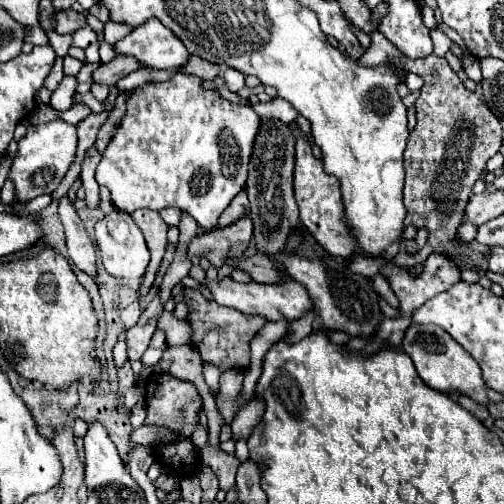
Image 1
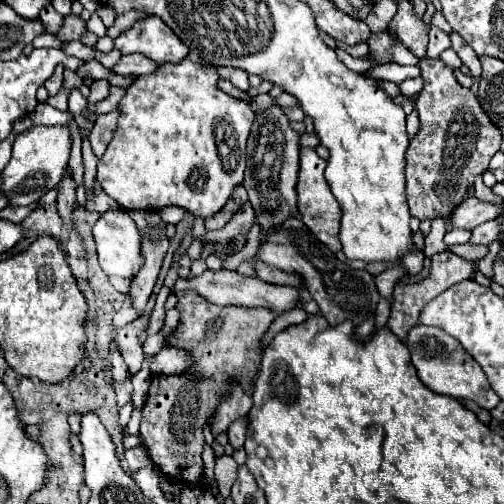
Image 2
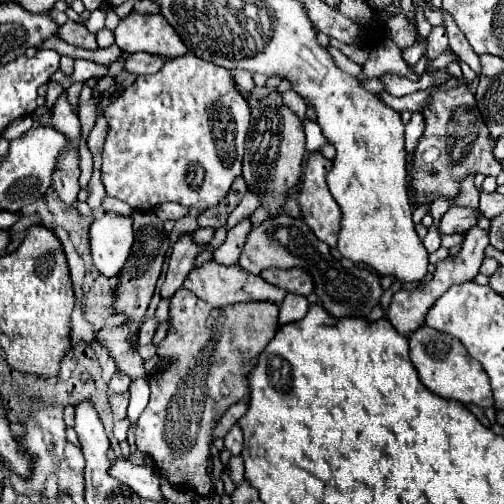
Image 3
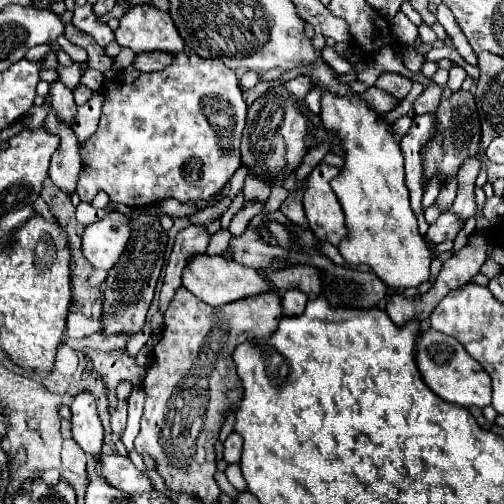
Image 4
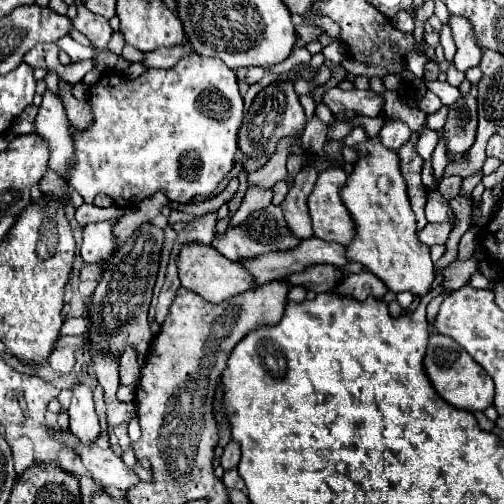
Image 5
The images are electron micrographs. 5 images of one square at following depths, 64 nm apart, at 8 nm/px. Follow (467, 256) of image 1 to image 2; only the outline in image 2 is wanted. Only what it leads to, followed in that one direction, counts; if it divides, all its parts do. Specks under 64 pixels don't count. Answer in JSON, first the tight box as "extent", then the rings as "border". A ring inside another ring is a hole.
{"extent":[406,58,502,220],"border":[[[422,58],[418,60],[416,66],[420,68],[420,74],[426,84],[418,94],[415,103],[415,109],[418,110],[418,118],[420,118],[420,128],[416,136],[410,140],[410,146],[406,150],[406,200],[410,206],[410,216],[414,218],[434,220],[440,216],[446,220],[464,202],[464,196],[468,188],[474,184],[474,178],[486,172],[490,158],[500,150],[502,132],[490,120],[490,116],[482,110],[472,90],[460,86],[454,76],[454,70],[448,68],[442,60]]]}

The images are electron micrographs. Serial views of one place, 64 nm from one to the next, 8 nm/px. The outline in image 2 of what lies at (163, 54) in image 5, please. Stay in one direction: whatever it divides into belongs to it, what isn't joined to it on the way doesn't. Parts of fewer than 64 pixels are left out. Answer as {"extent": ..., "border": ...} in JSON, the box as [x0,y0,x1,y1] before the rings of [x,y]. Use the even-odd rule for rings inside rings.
{"extent":[110,54,156,76],"border":[[[136,54],[122,56],[120,62],[110,68],[110,72],[118,76],[130,76],[130,74],[142,76],[142,74],[152,74],[154,70],[156,70],[156,64],[152,64],[152,60],[144,60],[144,56],[136,56]]]}

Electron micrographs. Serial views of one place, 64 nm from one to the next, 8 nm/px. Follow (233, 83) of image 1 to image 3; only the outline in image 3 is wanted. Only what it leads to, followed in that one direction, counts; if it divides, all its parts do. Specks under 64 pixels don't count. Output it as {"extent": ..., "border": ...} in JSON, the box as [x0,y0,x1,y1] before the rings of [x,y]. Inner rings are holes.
{"extent":[234,70,254,92],"border":[[[236,70],[236,72],[234,72],[234,82],[236,82],[236,86],[242,88],[244,92],[252,92],[252,90],[254,90],[254,80],[252,80],[252,74],[250,74],[250,72]]]}

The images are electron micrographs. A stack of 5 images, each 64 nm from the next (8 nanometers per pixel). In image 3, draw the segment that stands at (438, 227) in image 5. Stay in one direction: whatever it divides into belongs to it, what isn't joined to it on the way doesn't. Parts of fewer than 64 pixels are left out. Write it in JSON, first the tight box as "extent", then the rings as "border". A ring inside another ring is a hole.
{"extent":[440,206,482,234],"border":[[[450,206],[448,212],[444,214],[442,222],[440,222],[440,232],[444,234],[454,234],[454,232],[468,232],[472,226],[478,224],[482,210],[474,210],[474,208],[466,208],[466,206]]]}

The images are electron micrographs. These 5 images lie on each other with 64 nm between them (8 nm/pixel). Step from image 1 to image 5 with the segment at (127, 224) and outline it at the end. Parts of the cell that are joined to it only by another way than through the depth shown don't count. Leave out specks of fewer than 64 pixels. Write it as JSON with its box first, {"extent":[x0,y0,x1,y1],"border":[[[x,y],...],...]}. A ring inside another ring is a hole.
{"extent":[82,220,118,264],"border":[[[104,220],[84,226],[84,242],[82,242],[82,258],[88,264],[106,264],[118,250],[114,238],[116,220]]]}

